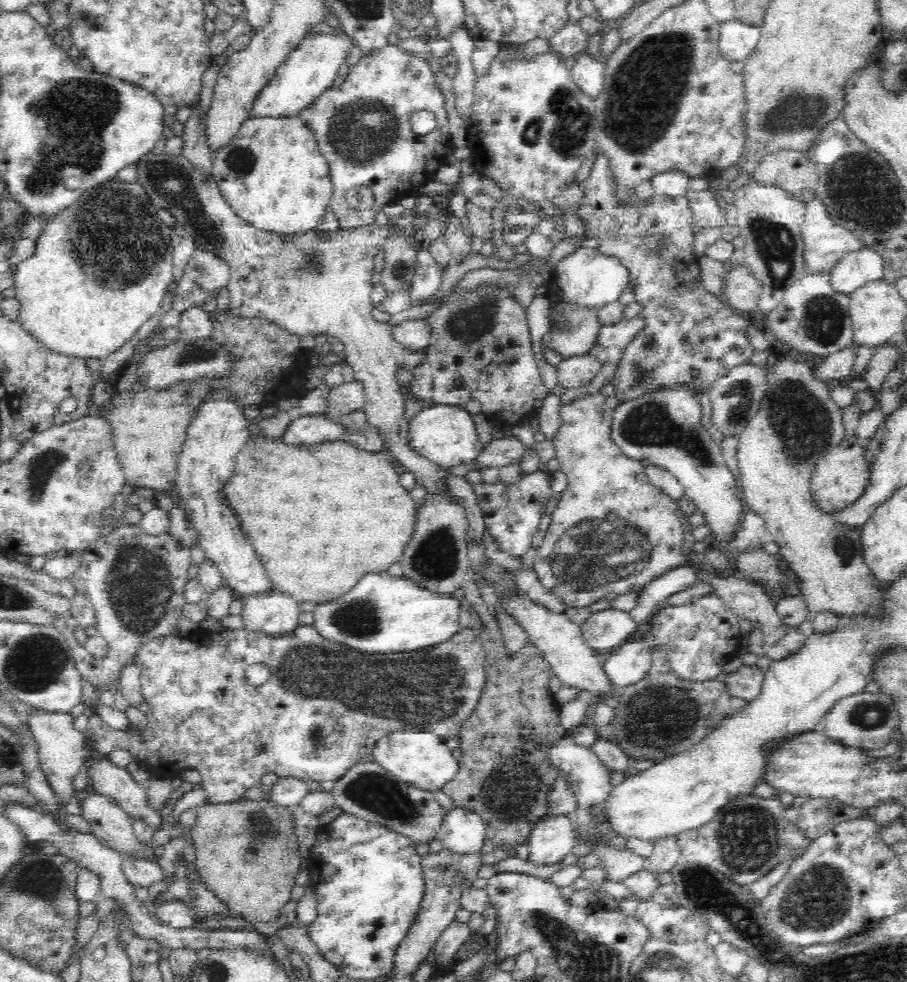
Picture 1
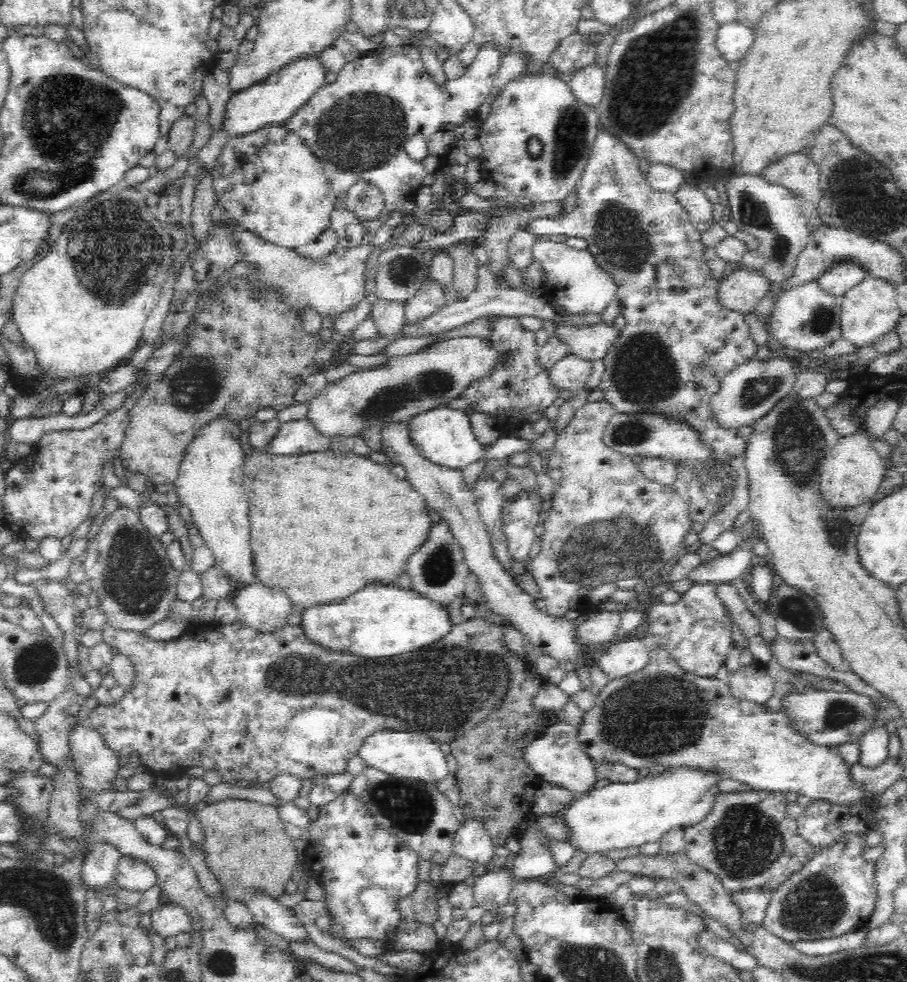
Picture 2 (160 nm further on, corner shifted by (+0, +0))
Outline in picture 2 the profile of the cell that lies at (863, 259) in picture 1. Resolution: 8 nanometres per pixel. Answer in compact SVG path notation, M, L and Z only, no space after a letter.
M846 259L834 264L818 278L818 281L822 289L840 299L848 289L866 277L870 277L870 271L866 267L862 267L858 261Z

